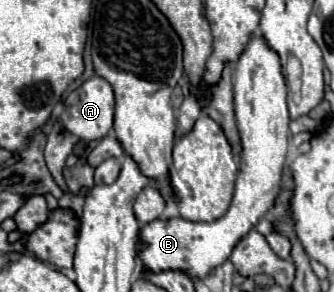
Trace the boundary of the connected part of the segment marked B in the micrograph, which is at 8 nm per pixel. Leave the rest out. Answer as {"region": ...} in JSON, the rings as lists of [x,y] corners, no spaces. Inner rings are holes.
{"region":[[[252,36],[248,40],[234,66],[234,110],[242,140],[242,156],[236,190],[228,212],[208,224],[188,222],[184,218],[154,220],[148,224],[140,236],[140,240],[148,244],[140,252],[144,270],[184,270],[192,276],[208,276],[212,268],[220,266],[230,256],[236,242],[240,242],[240,238],[254,228],[258,218],[272,208],[280,192],[286,162],[290,116],[286,108],[286,82],[282,76],[280,58],[262,36]]]}

